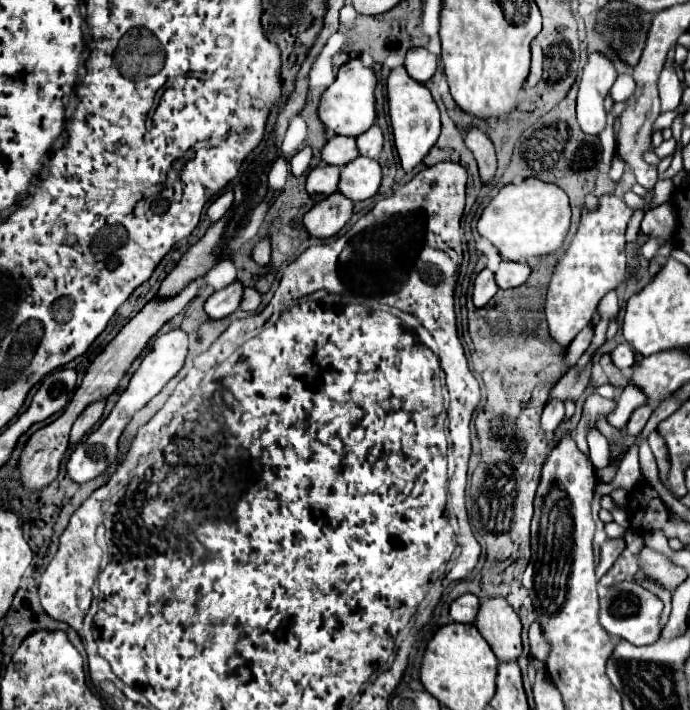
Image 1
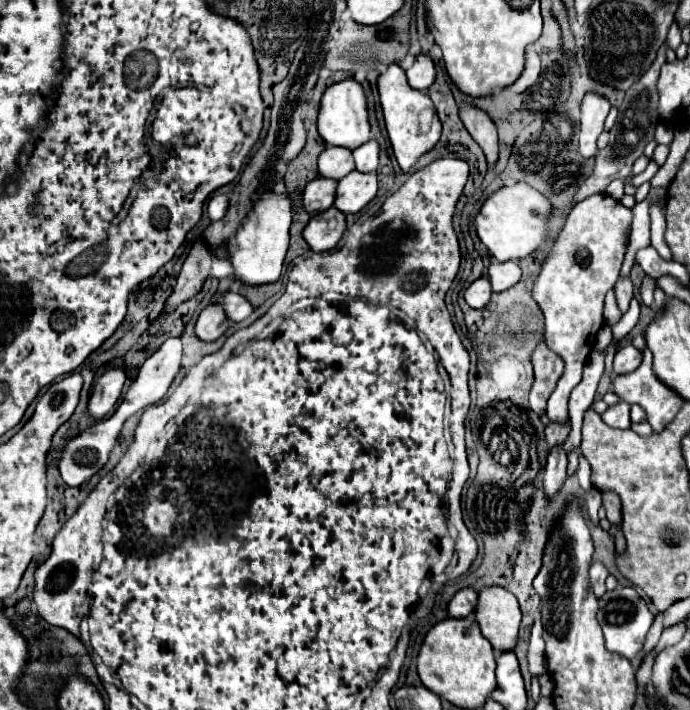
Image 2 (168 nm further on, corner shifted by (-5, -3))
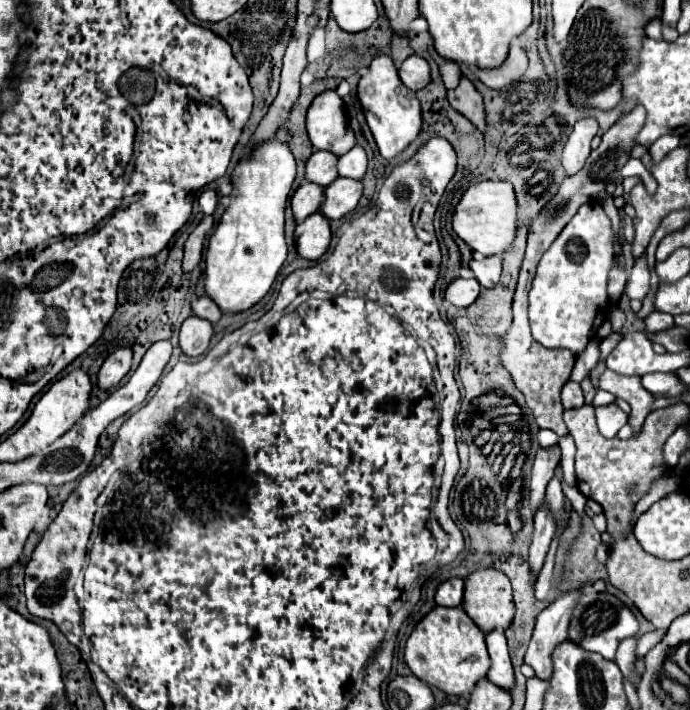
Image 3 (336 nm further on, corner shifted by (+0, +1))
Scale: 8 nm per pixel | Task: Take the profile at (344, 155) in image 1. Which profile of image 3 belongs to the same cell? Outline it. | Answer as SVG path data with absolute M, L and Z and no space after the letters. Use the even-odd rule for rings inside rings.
M315 151L305 165L305 179L309 183L327 187L337 179L337 169L335 169L337 157L329 151Z

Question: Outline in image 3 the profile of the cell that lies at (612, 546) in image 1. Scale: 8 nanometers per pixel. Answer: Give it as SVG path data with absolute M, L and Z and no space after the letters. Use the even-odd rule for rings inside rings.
M583 589L565 593L537 617L537 625L535 625L527 655L525 655L525 663L533 667L537 679L543 679L543 681L551 679L553 675L551 655L555 647L567 639L567 627L573 613L573 605L581 591Z

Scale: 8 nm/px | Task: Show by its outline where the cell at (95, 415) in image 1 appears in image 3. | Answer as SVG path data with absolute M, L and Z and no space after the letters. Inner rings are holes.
M119 347L115 349L101 365L99 381L97 385L101 389L113 389L121 383L121 379L129 373L133 365L133 349L131 347Z

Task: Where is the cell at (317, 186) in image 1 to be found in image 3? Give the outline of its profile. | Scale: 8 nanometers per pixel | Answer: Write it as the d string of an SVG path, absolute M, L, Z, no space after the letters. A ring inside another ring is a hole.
M303 183L291 197L291 209L295 223L303 223L309 215L317 213L323 199L325 199L325 189L315 185L315 183Z

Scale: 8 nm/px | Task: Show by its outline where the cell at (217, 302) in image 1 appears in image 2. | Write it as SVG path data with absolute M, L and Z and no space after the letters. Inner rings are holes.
M212 303L200 313L196 321L196 335L202 341L216 341L220 335L226 333L228 325L230 319L224 315L224 307L220 307L220 303Z

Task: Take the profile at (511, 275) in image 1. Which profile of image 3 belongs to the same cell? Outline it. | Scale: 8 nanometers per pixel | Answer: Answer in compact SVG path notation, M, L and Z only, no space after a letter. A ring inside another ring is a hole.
M489 255L483 259L471 259L469 263L475 279L481 287L493 287L501 275L501 255Z

